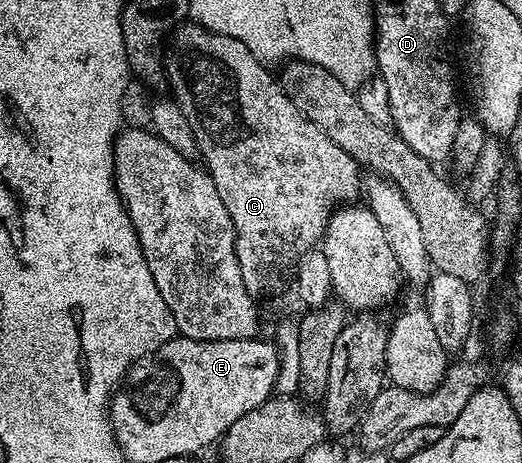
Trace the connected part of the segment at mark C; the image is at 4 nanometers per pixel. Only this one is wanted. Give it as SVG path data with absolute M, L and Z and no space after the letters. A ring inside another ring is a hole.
M187 21L175 27L169 36L168 54L164 59L165 82L167 84L170 82L170 87L174 90L172 98L181 106L184 117L196 137L199 156L203 162L206 161L204 165L208 170L210 180L216 185L216 193L220 193L220 201L224 201L224 209L228 209L228 217L232 219L236 261L240 265L240 277L244 277L244 289L248 289L248 293L259 300L266 299L269 295L278 295L286 286L289 288L293 284L294 276L298 273L298 263L309 251L315 250L321 244L331 215L339 207L353 204L357 200L354 198L357 195L359 198L364 187L363 176L361 174L358 176L359 163L352 157L348 157L348 153L344 153L344 149L340 149L340 145L336 145L332 137L320 133L320 129L316 129L316 125L312 125L312 121L308 121L308 117L304 117L304 113L300 113L300 109L292 105L290 98L276 82L275 76L273 79L266 71L269 71L267 64L259 61L248 49L248 45L236 41L236 37L224 37L220 33L212 33L193 21Z

